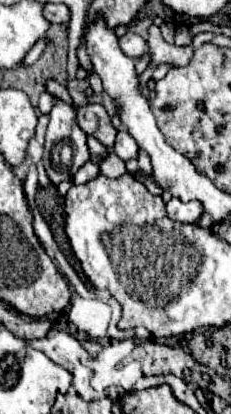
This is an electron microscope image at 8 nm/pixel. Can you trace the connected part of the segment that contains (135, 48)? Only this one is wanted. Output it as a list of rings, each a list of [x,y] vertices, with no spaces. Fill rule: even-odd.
[[[130,30],[120,38],[120,48],[122,48],[122,52],[124,52],[126,56],[130,56],[130,58],[138,58],[138,56],[142,56],[144,52],[148,52],[146,40],[144,40],[140,34],[130,32]]]

